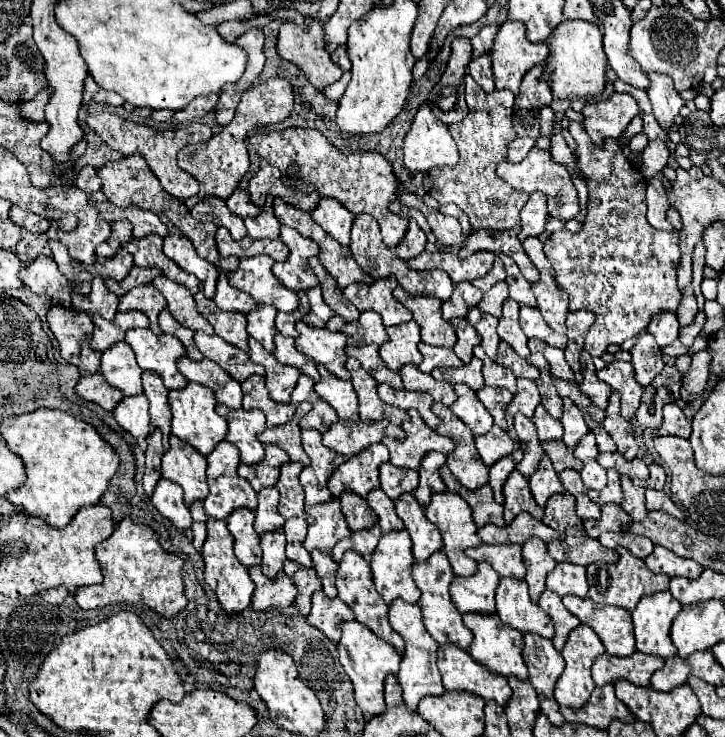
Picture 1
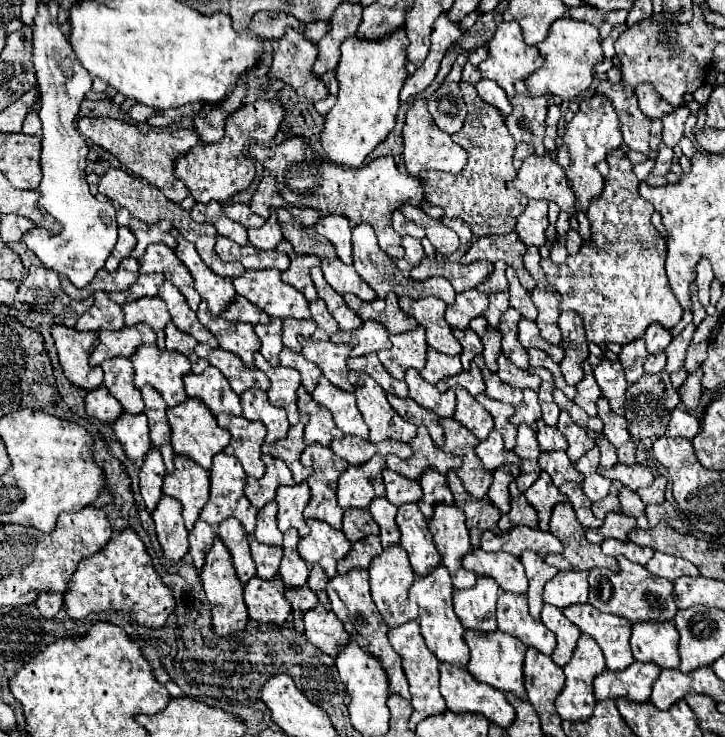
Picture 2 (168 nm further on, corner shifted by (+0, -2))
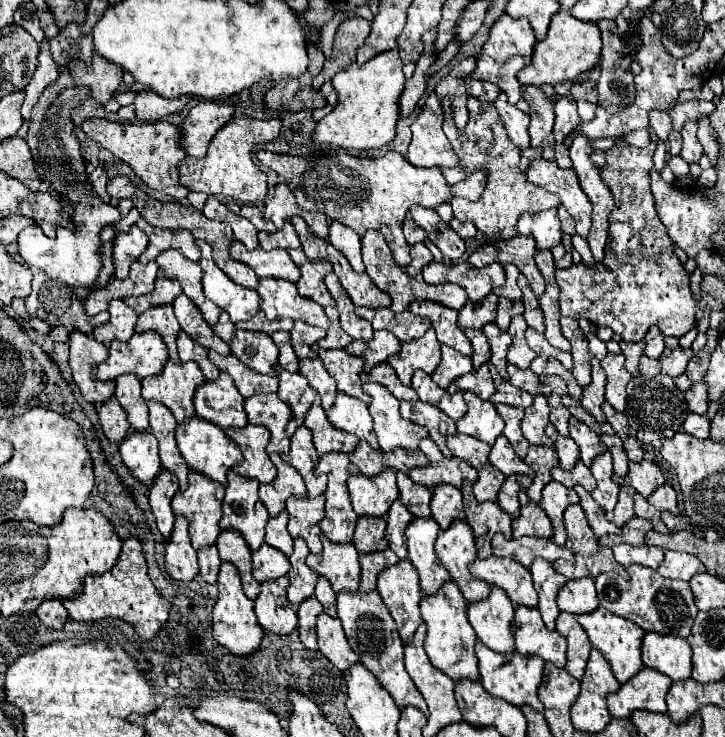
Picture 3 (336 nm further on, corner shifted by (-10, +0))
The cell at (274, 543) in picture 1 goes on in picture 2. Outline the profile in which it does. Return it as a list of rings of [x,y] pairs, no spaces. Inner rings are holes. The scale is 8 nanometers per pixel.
[[[250,537],[250,551],[256,563],[256,575],[260,579],[272,579],[278,573],[278,563],[282,561],[282,547],[262,545],[254,537]]]

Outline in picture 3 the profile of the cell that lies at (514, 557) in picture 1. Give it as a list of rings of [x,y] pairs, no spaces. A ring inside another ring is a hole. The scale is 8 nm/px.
[[[488,557],[484,561],[476,561],[470,565],[470,573],[476,579],[486,581],[488,585],[496,585],[506,591],[514,605],[536,607],[538,595],[532,585],[532,575],[520,563],[502,557]]]

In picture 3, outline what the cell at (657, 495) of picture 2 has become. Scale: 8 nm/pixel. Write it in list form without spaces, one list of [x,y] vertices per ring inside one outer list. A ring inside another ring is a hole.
[[[664,485],[658,489],[658,493],[652,493],[652,497],[648,499],[658,511],[668,511],[672,515],[678,513],[678,503],[676,503],[676,491],[672,489],[672,485]]]

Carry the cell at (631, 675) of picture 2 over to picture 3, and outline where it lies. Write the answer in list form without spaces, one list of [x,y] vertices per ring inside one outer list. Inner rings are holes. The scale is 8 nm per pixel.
[[[642,669],[620,689],[608,697],[610,715],[616,719],[628,719],[634,711],[666,713],[666,693],[670,689],[668,677],[652,669]]]

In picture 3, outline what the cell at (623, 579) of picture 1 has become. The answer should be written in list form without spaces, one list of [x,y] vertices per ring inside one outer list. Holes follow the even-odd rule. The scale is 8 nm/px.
[[[630,565],[628,575],[630,575],[628,581],[624,577],[620,577],[616,571],[608,571],[608,573],[602,573],[596,577],[596,591],[598,591],[600,605],[614,615],[634,621],[644,631],[688,637],[692,623],[698,615],[690,585],[684,581],[664,579],[662,575],[658,575],[658,571],[644,569],[642,565],[638,565],[638,567]]]

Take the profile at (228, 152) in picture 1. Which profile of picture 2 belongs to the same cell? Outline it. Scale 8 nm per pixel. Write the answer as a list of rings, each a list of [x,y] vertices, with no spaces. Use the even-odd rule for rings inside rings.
[[[256,101],[252,107],[244,105],[226,119],[226,135],[216,143],[198,143],[188,153],[176,159],[174,175],[186,183],[192,197],[198,203],[208,203],[212,199],[224,203],[234,193],[244,191],[254,179],[254,163],[244,155],[248,143],[268,143],[274,139],[280,123],[284,119],[284,107],[280,101]]]

